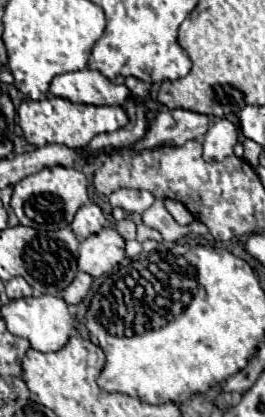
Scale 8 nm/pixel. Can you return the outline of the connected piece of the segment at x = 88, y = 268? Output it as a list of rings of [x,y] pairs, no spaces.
[[[102,228],[98,234],[80,242],[78,268],[94,278],[108,274],[124,260],[124,240],[114,228]]]

